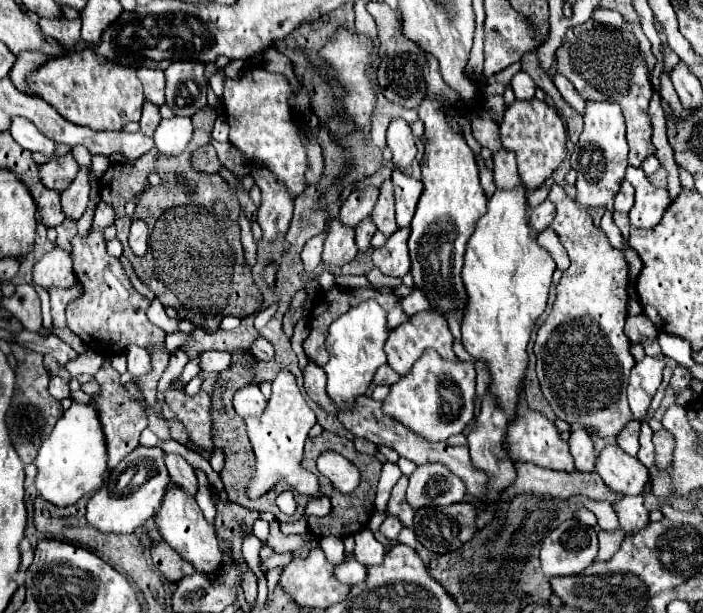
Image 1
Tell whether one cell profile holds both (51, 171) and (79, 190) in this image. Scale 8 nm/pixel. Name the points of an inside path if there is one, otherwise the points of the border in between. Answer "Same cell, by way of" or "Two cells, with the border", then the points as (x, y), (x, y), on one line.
Two cells, with the border (60, 194), (63, 191), (65, 191), (65, 189), (68, 189), (71, 186), (71, 183), (76, 179), (77, 173), (79, 173), (80, 171), (80, 167)

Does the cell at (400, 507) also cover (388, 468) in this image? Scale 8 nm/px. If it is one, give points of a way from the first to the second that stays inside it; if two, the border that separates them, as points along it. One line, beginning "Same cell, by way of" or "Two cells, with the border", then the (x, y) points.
Two cells, with the border (386, 512), (391, 491), (393, 490), (393, 487), (397, 484), (397, 481), (399, 481), (399, 479), (404, 475)

